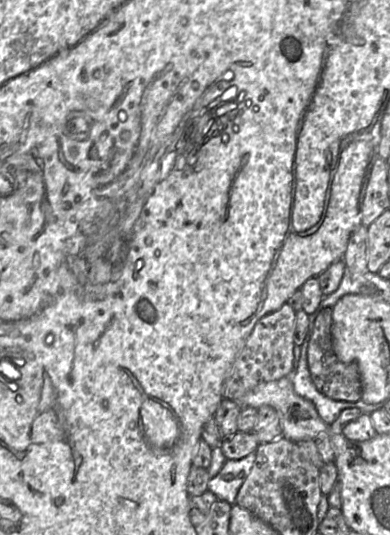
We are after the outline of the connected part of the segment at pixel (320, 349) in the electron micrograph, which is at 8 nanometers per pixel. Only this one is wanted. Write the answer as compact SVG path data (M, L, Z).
M333 307L323 309L315 320L315 327L308 348L308 367L318 391L330 399L357 402L362 398L362 382L356 365L338 359L332 342Z

